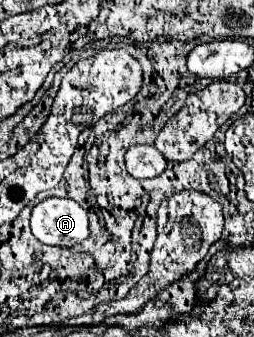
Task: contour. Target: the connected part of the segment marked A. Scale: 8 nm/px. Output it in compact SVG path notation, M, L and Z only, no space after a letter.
M46 198L32 208L32 234L50 246L70 248L90 236L86 210L68 198Z

